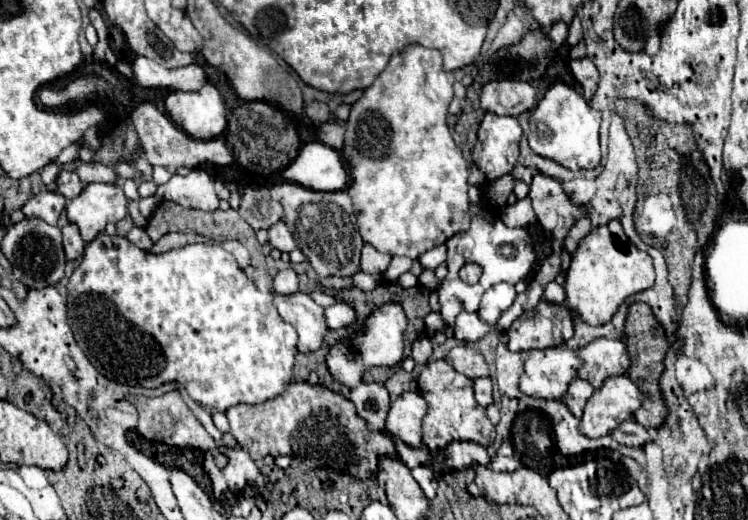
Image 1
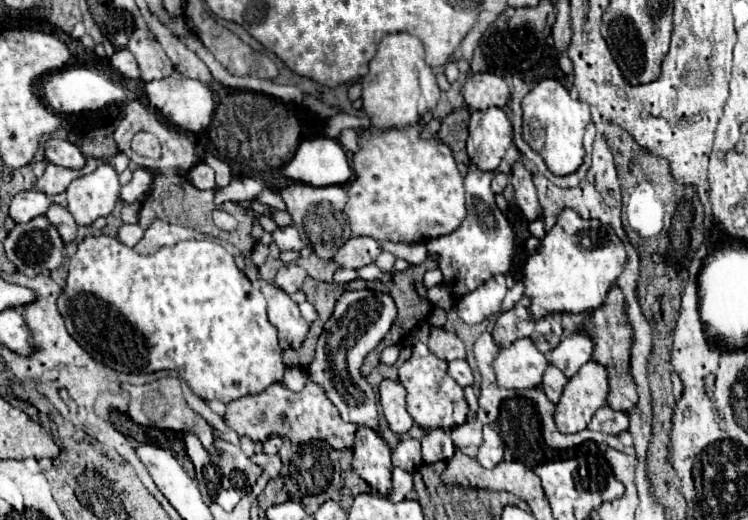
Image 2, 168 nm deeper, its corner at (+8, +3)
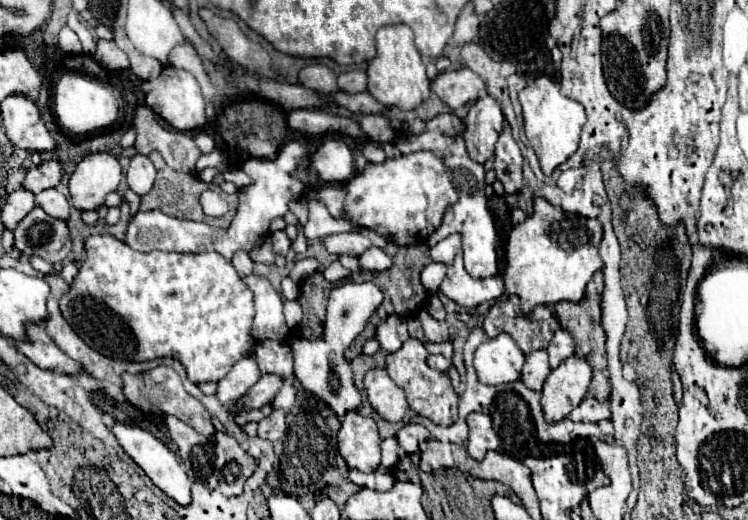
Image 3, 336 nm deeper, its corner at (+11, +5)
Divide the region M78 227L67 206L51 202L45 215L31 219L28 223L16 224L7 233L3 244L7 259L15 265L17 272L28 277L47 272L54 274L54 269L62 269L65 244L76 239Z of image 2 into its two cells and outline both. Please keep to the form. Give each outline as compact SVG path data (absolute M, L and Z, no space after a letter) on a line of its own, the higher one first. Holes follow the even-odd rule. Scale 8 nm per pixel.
M51 202L45 216L56 227L64 244L71 243L76 239L79 226L76 224L74 216L68 211L67 206Z
M45 215L31 219L28 223L16 224L7 233L3 246L7 259L15 265L15 270L28 277L47 272L54 274L54 269L62 269L65 244L56 227Z

